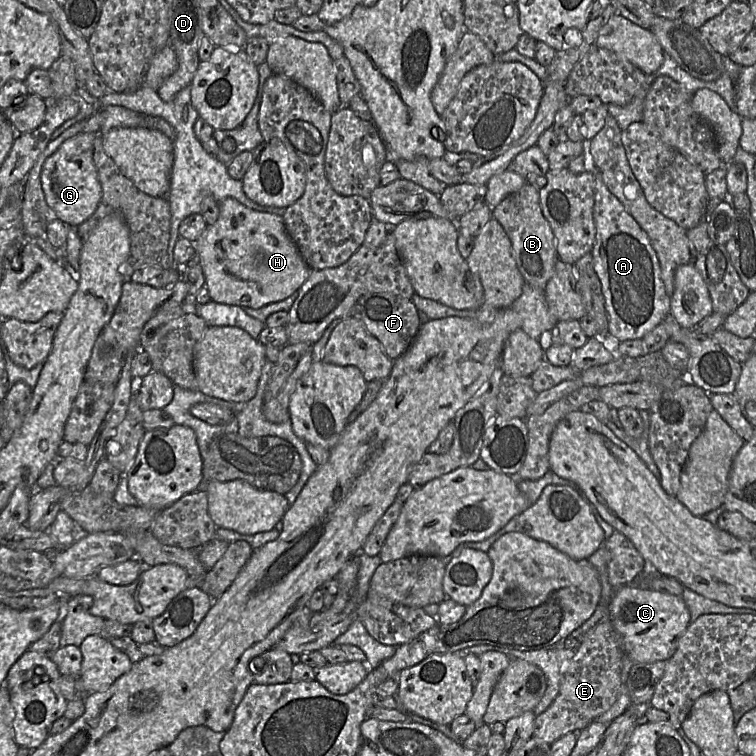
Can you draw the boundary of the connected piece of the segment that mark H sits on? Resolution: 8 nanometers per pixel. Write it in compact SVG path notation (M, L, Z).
M235 198L220 202L220 215L215 223L207 225L195 243L205 277L205 285L211 300L240 307L261 308L282 301L294 293L309 277L311 268L289 236L283 216L261 212L246 207Z

